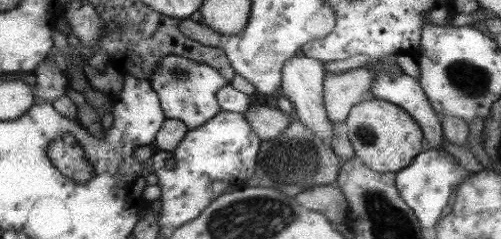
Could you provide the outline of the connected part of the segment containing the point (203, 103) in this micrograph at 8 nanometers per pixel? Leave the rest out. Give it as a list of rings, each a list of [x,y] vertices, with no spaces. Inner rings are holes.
[[[168,55],[160,61],[160,65],[154,72],[148,81],[151,83],[152,90],[159,94],[167,119],[179,119],[189,130],[196,129],[211,117],[218,115],[222,109],[217,100],[217,93],[222,87],[226,88],[230,85],[230,82],[209,65],[176,55]],[[174,71],[178,71],[179,77]]]

